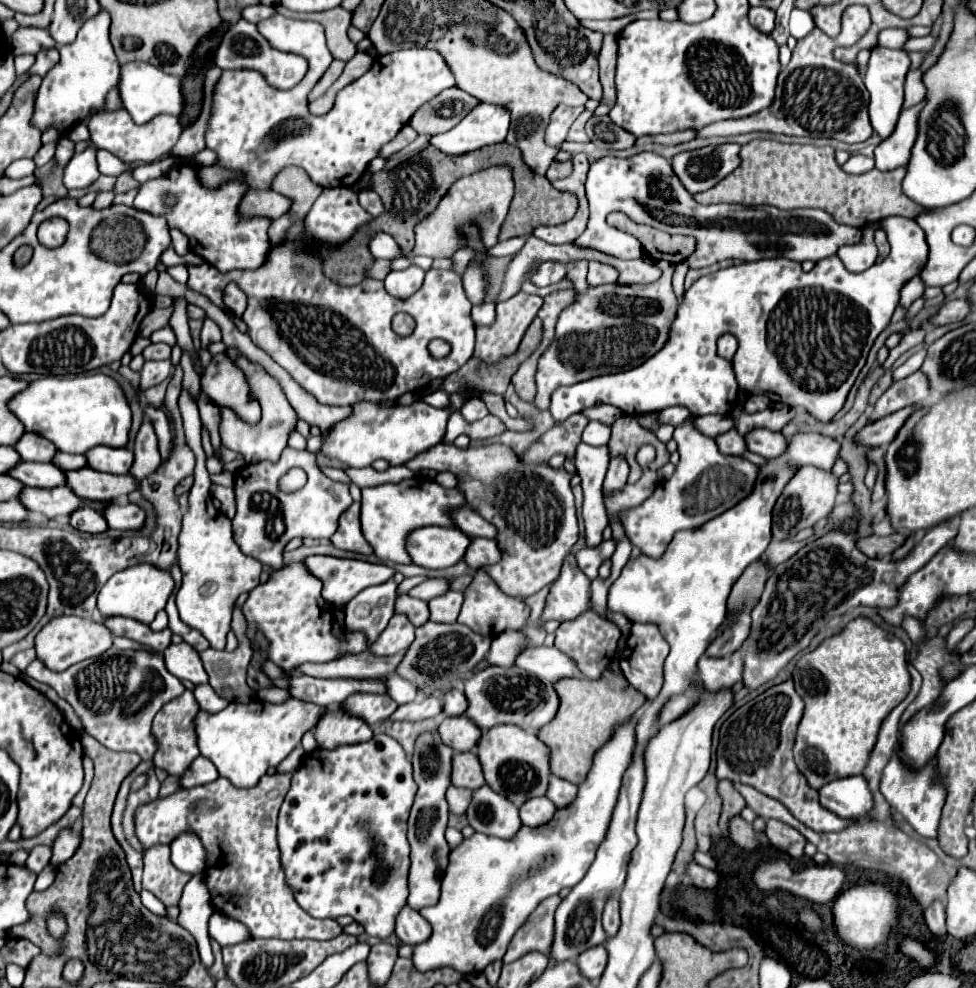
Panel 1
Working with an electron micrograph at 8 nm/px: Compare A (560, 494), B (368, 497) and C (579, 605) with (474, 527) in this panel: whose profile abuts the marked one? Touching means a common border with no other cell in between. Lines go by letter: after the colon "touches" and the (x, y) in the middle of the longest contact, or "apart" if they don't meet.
A: touches (486, 520)
B: touches (457, 509)
C: apart

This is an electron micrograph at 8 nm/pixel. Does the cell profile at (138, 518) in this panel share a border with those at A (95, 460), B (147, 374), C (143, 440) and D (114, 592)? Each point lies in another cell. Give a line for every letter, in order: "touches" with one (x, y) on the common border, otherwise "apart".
A: apart
B: apart
C: apart
D: apart

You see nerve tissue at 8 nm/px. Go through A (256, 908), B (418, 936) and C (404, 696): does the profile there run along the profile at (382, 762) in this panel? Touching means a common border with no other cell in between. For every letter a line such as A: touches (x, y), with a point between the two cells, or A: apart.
A: touches (283, 867)
B: touches (395, 919)
C: apart

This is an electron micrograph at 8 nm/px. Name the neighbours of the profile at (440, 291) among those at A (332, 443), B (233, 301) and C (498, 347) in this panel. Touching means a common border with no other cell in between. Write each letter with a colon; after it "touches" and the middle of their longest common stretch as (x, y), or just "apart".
A: touches (373, 401)
B: touches (241, 290)
C: touches (474, 341)

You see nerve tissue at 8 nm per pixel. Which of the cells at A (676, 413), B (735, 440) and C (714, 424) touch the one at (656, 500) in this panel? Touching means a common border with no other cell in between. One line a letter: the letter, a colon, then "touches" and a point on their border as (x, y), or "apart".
A: touches (683, 421)
B: touches (722, 452)
C: touches (700, 430)

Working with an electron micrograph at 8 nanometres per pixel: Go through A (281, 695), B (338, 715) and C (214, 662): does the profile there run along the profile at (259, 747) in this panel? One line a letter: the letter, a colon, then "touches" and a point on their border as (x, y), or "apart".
A: touches (272, 702)
B: touches (318, 719)
C: touches (242, 703)

